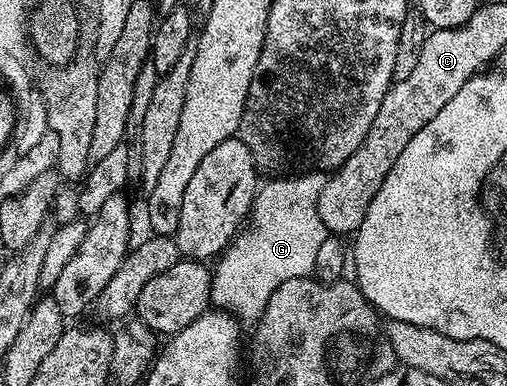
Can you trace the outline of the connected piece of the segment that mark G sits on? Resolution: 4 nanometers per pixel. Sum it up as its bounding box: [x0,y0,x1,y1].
[212,170,327,325]

